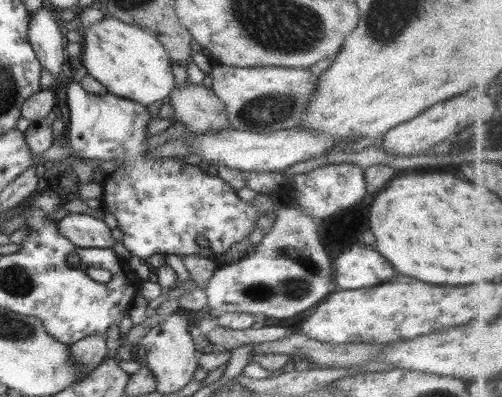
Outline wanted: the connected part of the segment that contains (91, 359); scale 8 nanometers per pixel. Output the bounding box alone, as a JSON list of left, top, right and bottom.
[69,334,112,370]

